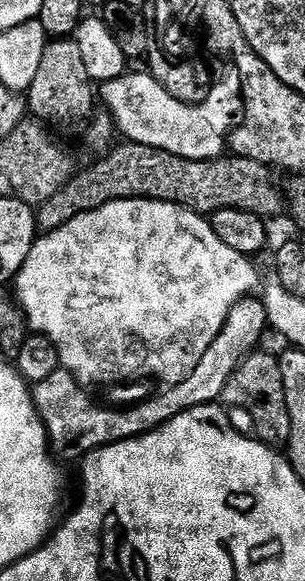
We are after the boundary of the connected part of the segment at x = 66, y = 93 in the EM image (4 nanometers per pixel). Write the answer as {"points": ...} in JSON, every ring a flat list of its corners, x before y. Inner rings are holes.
{"points":[[75,38,52,39,45,47,34,83,26,92,26,107,39,122,49,128,61,127,64,131,76,131,91,120,98,105,98,91,79,51]]}

